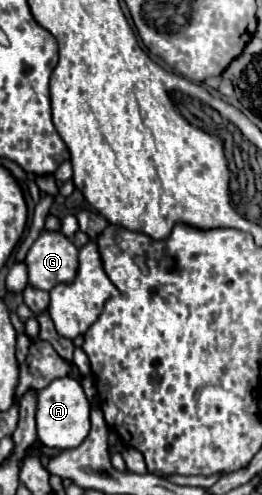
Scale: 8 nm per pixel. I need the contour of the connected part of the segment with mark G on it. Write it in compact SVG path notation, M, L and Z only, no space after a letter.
M42 231L26 255L28 285L50 291L58 283L72 283L78 271L78 249L58 231Z

